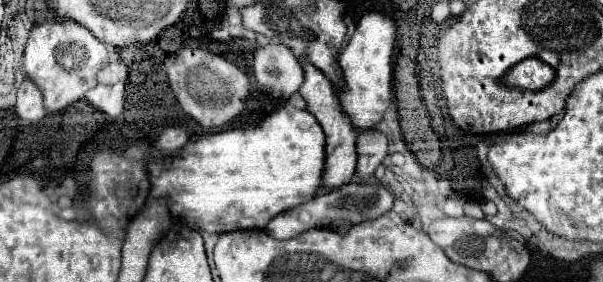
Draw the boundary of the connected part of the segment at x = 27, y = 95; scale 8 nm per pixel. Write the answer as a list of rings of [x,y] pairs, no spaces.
[[[25,80],[17,90],[17,106],[19,106],[19,118],[25,124],[37,124],[47,114],[43,108],[43,98],[37,86],[31,80]]]

